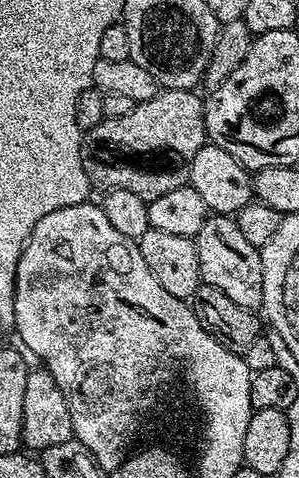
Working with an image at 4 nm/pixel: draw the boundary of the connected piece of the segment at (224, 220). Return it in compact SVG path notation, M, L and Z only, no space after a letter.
M228 214L209 215L208 221L194 237L198 250L198 270L205 284L214 286L238 302L238 306L259 309L264 303L262 298L262 258L260 249L250 246L250 241L238 230L235 219Z

